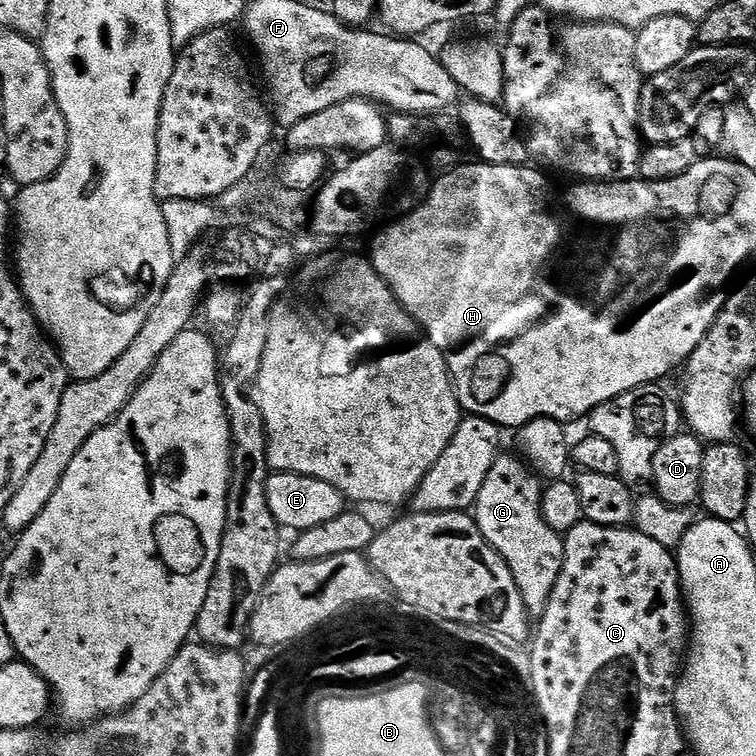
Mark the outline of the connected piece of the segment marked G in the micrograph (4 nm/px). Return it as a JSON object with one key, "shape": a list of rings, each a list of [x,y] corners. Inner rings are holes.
{"shape":[[[497,455],[482,490],[474,505],[474,519],[478,530],[486,538],[488,545],[510,566],[514,582],[522,594],[522,602],[528,608],[529,617],[539,618],[550,602],[554,582],[562,570],[564,538],[561,533],[550,530],[540,513],[541,477],[528,466],[519,455]]]}

